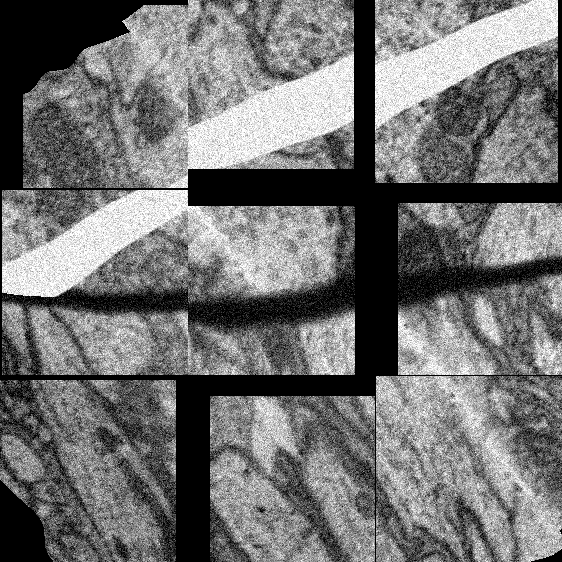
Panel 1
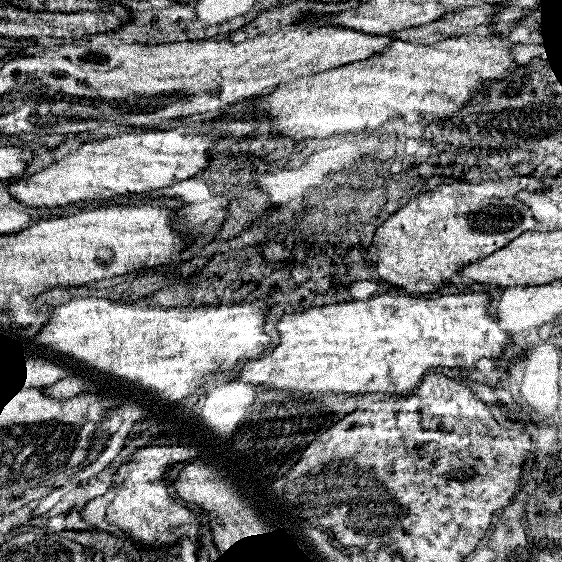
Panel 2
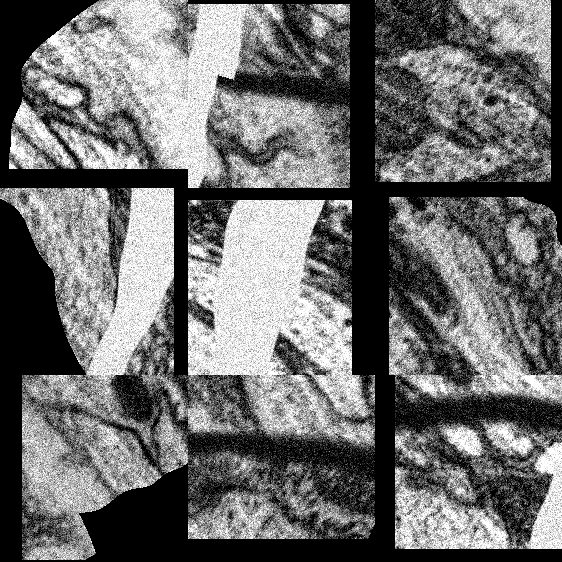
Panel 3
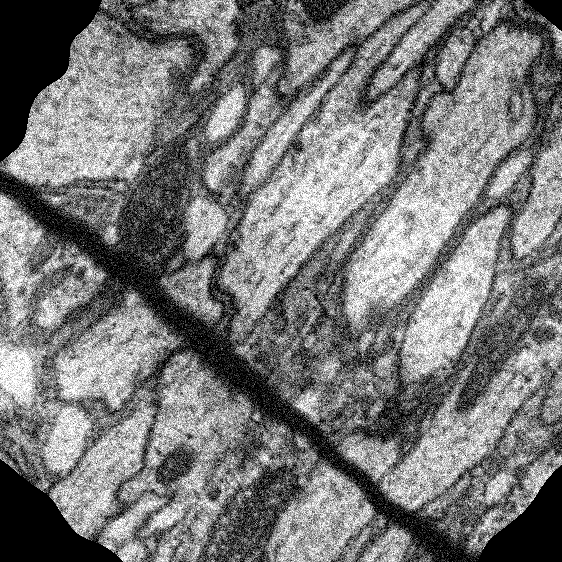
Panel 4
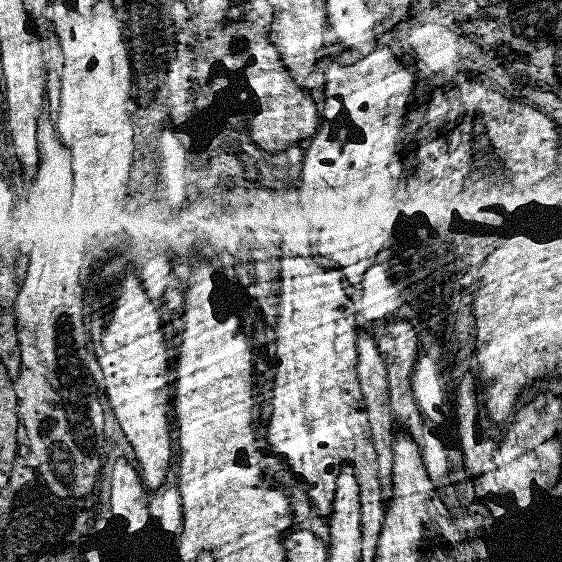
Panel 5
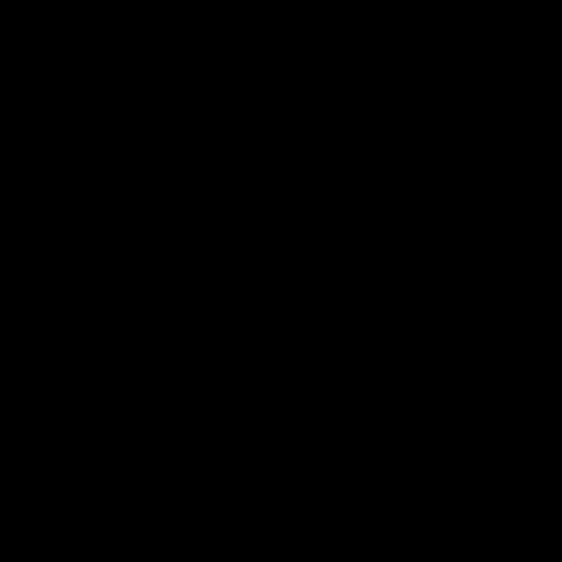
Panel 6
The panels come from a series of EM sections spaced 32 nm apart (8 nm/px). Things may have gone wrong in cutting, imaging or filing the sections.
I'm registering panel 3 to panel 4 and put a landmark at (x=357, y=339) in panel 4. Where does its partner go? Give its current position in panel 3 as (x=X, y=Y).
(x=327, y=70)

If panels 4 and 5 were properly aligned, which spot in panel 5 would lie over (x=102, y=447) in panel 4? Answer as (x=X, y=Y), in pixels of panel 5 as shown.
(x=314, y=38)

